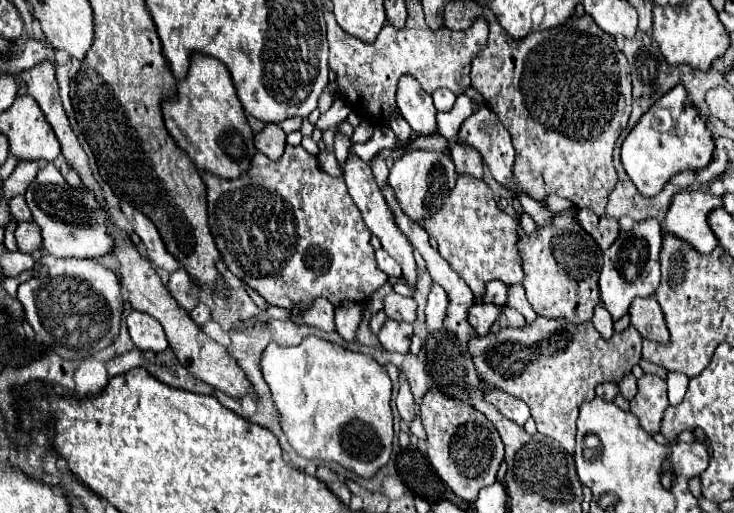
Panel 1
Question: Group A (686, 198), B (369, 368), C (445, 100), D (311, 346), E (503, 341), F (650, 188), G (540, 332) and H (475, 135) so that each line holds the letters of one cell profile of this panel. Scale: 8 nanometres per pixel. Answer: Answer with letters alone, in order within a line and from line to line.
A
B D
C
E G
F
H

